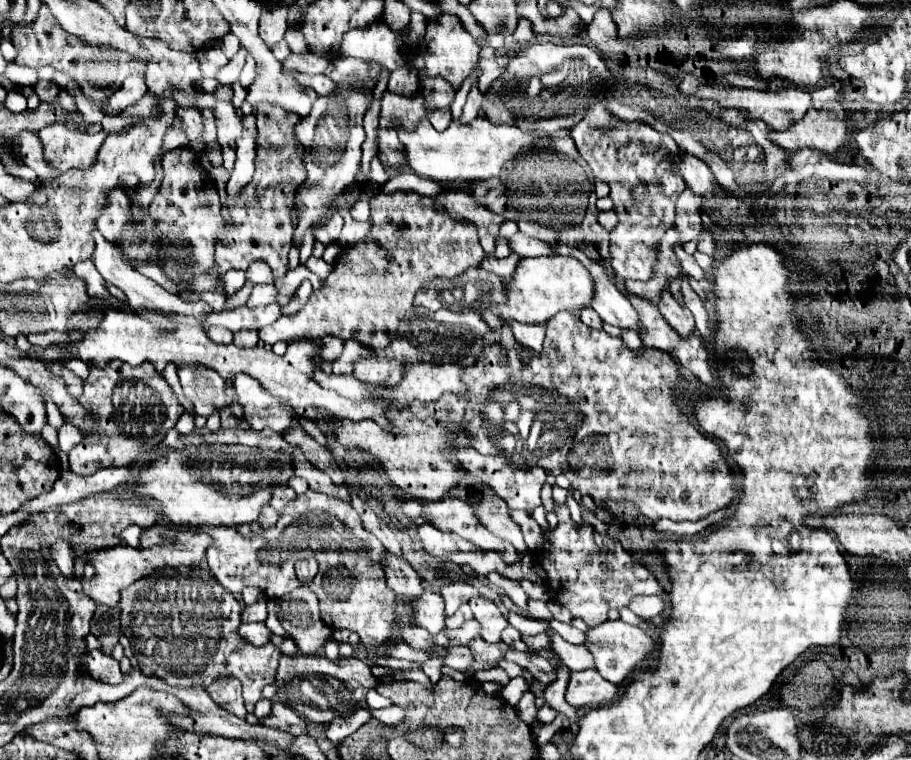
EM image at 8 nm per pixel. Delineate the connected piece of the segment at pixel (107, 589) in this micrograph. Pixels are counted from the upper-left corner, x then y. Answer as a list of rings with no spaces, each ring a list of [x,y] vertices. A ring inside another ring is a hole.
[[[155,525],[155,527],[143,529],[143,535],[141,535],[141,547],[143,547],[143,551],[133,549],[133,547],[125,547],[125,545],[117,545],[117,547],[93,551],[95,577],[91,581],[83,583],[84,593],[96,605],[117,607],[119,605],[121,589],[127,589],[129,585],[133,585],[135,581],[139,581],[143,577],[169,571],[171,567],[179,569],[179,567],[199,565],[209,545],[211,545],[211,535],[207,535],[205,531],[191,531],[191,529],[169,527],[169,525]],[[165,535],[175,537],[177,541],[173,545],[171,543],[161,543],[161,537],[165,537]]]

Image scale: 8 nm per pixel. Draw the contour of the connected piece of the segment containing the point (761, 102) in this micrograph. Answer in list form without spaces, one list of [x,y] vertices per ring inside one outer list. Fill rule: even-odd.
[[[789,86],[779,93],[732,88],[722,104],[745,107],[751,120],[763,120],[772,129],[785,131],[805,115],[813,101],[810,89]]]

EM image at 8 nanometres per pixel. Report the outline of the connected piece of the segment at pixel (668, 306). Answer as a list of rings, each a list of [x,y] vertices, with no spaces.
[[[663,289],[663,299],[659,303],[659,313],[665,317],[665,321],[681,335],[681,337],[691,337],[695,333],[695,319],[691,311],[683,305],[677,303],[677,299]]]

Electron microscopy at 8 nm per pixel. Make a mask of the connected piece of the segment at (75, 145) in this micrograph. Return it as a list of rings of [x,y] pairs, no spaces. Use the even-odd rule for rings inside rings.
[[[53,123],[39,131],[39,139],[45,145],[45,157],[59,169],[59,173],[65,173],[73,167],[91,167],[105,135],[77,135],[77,131],[71,131],[65,123]]]

